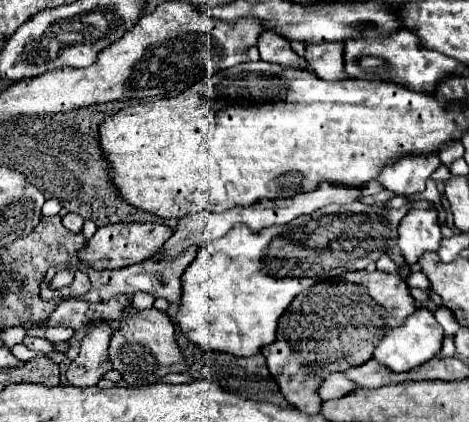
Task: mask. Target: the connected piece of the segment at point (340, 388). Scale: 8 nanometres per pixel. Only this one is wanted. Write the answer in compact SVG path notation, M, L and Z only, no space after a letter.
M332 374L328 380L322 382L320 386L320 398L332 400L332 398L342 398L358 388L356 382L348 380L344 374Z

